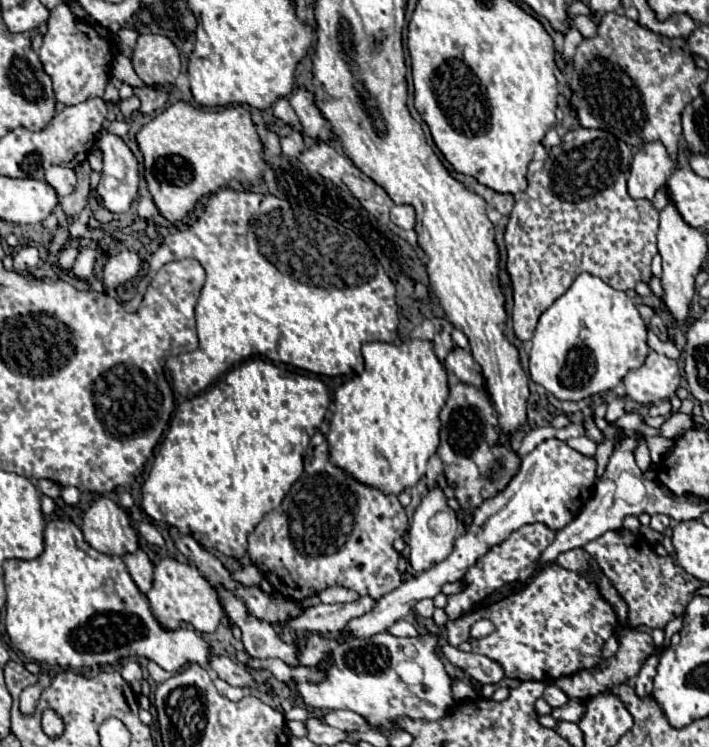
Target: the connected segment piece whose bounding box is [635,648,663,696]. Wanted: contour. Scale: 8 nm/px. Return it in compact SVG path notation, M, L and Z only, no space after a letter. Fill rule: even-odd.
M657 648L657 652L651 654L651 656L645 660L641 672L639 672L637 678L635 678L635 690L637 690L637 694L641 694L641 696L651 694L651 690L653 690L653 678L655 678L657 664L659 664L659 658L661 658L661 656L663 656L663 650Z

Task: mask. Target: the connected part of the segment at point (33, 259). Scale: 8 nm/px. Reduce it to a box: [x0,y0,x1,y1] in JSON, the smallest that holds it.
[13,246,39,274]

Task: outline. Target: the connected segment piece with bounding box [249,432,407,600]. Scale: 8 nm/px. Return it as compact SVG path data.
M317 432L311 438L309 450L305 454L305 470L301 478L291 486L281 506L269 512L259 522L257 530L249 536L249 554L253 560L263 560L263 564L273 570L267 574L267 580L279 594L287 596L289 600L309 598L329 586L351 588L357 594L369 594L379 600L387 592L393 592L397 586L401 586L401 574L397 570L399 554L393 548L393 542L395 538L403 538L405 530L407 514L397 496L383 494L373 486L365 486L357 482L349 472L333 466L329 462L327 438L325 434Z

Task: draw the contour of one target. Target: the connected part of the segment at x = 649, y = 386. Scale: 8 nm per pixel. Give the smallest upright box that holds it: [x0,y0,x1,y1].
[623,350,681,404]

